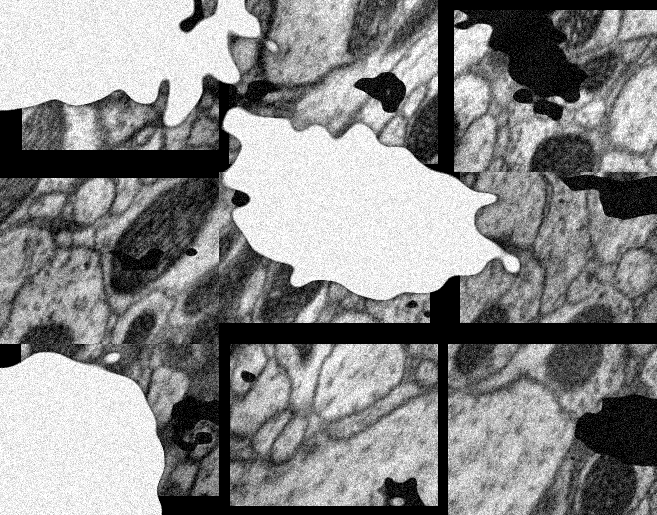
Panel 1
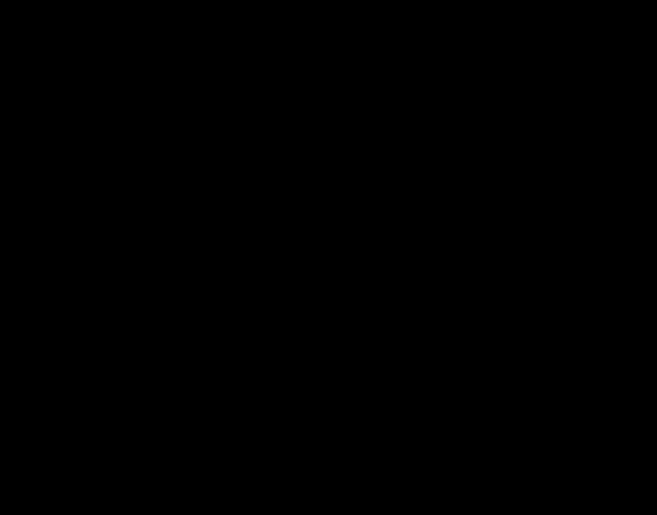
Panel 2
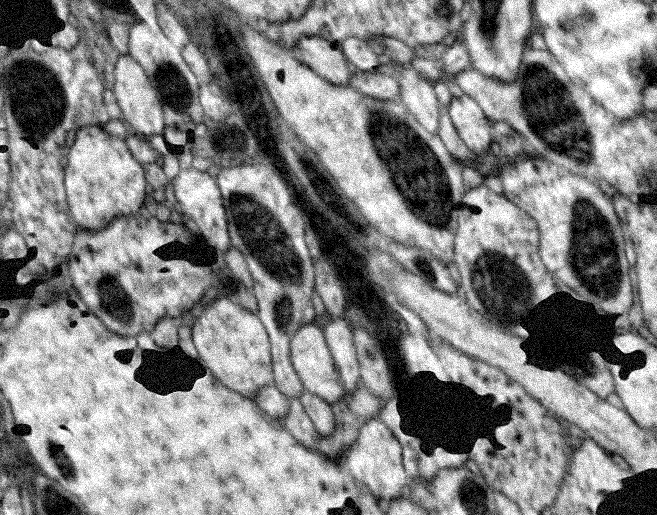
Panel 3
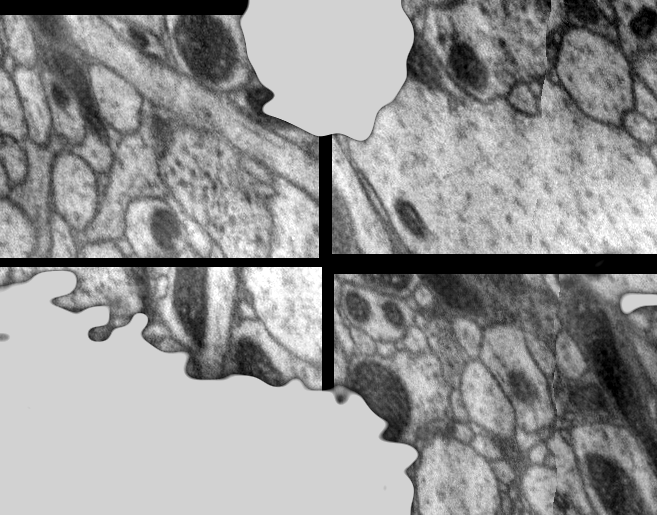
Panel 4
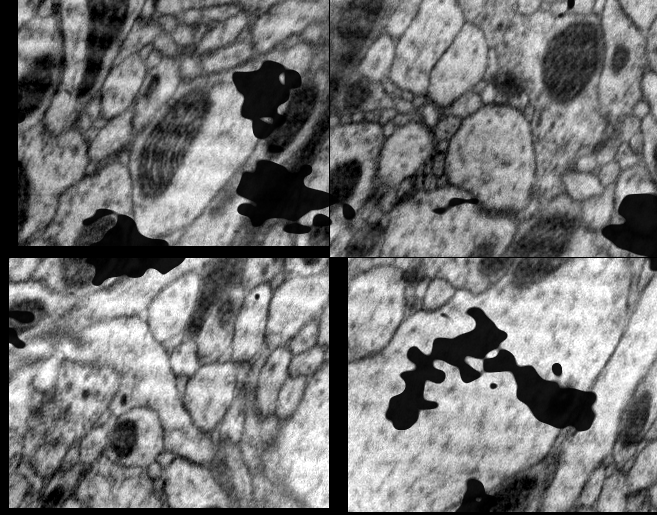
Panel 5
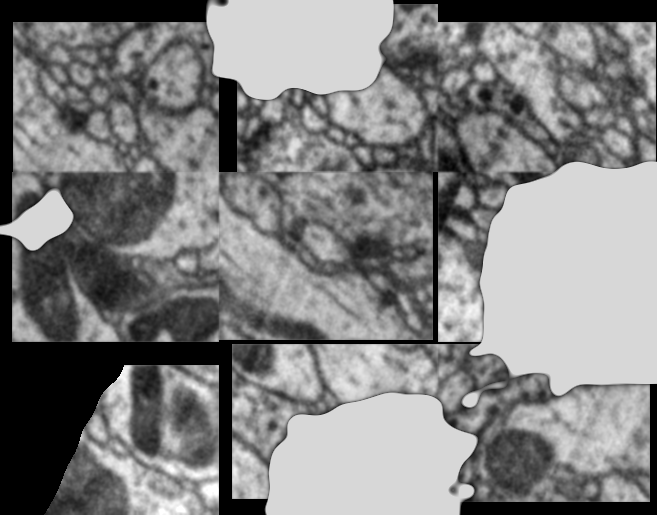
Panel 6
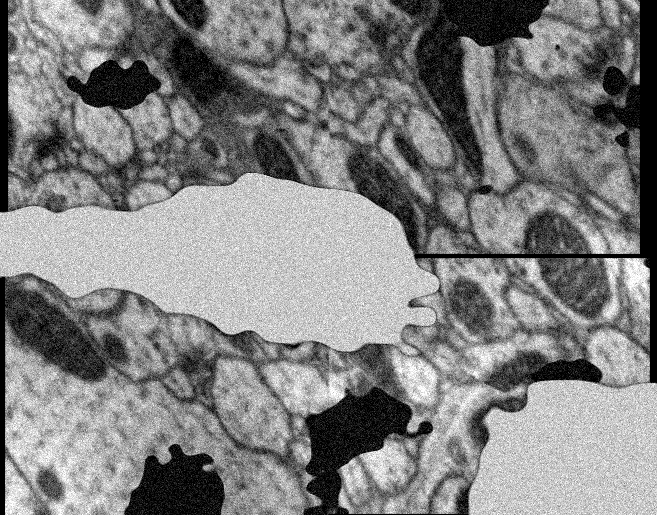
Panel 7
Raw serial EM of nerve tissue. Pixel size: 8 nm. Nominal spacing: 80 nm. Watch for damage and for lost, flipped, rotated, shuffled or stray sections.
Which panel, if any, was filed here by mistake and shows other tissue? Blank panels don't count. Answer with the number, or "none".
6

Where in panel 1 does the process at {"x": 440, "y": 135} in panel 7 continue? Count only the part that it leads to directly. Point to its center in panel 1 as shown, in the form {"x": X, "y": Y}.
{"x": 94, "y": 196}

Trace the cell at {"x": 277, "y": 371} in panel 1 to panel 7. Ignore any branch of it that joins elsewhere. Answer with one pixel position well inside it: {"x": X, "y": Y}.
{"x": 300, "y": 385}

